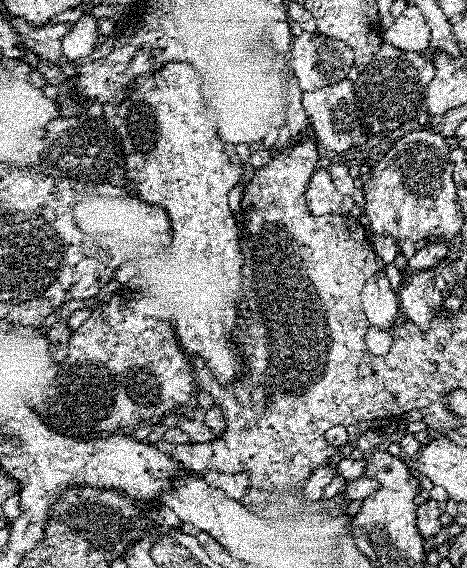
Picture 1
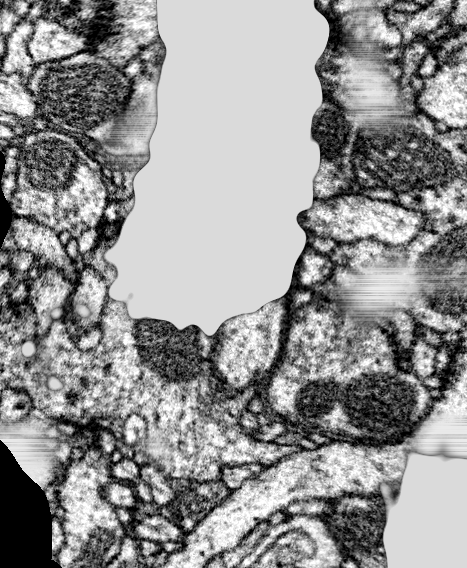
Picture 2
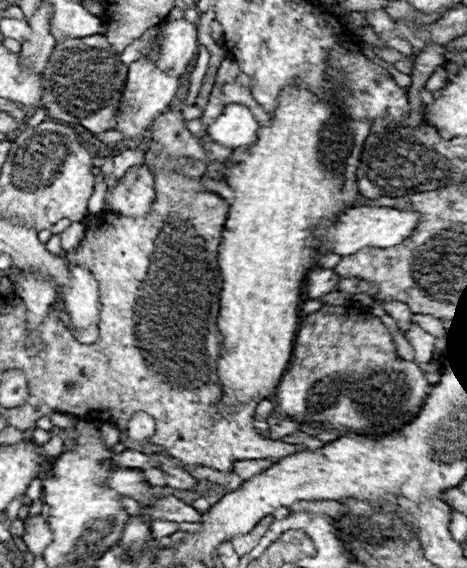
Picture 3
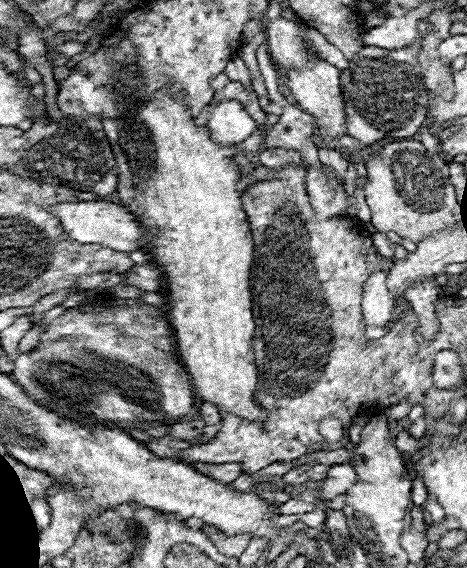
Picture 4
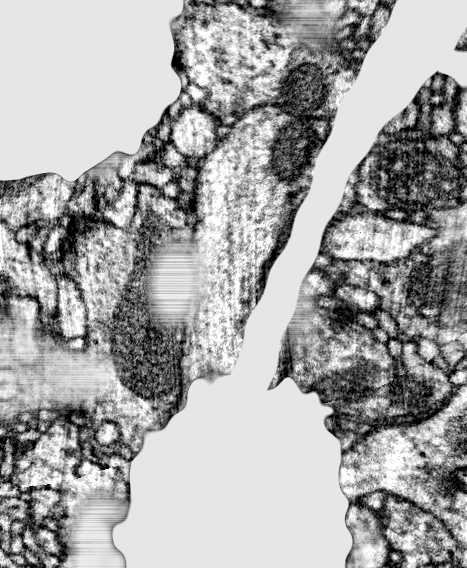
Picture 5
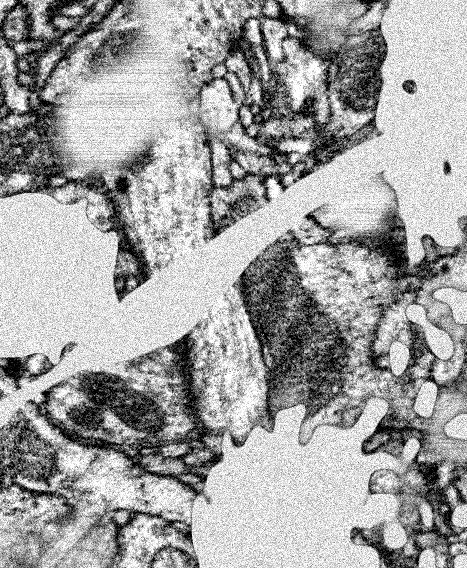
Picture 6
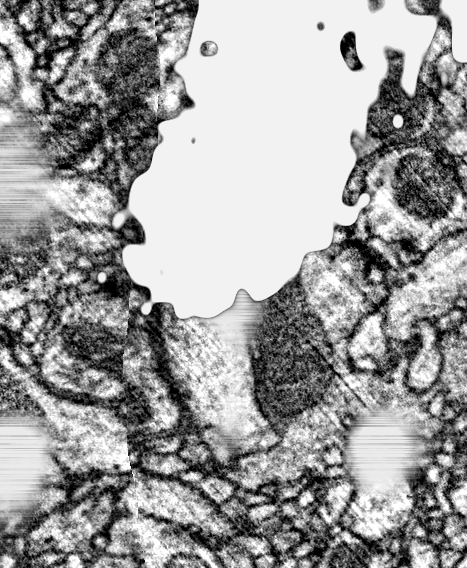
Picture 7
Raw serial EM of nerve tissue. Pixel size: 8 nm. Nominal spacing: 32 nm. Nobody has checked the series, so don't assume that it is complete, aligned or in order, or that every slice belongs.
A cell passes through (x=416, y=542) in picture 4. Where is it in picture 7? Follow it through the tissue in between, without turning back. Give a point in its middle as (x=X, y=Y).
(x=423, y=559)

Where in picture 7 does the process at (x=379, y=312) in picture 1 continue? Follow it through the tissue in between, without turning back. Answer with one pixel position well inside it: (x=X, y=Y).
(x=369, y=341)

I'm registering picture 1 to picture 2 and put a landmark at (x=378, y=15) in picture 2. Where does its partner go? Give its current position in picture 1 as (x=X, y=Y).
(x=84, y=20)

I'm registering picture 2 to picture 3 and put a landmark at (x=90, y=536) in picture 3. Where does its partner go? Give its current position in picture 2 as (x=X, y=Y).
(x=96, y=544)

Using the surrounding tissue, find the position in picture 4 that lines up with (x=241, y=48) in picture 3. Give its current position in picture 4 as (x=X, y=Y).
(x=223, y=47)

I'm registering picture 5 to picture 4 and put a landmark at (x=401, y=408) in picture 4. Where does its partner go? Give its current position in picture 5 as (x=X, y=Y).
(x=41, y=412)

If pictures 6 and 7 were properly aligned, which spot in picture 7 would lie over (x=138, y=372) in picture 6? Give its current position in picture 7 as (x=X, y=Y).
(x=116, y=317)

